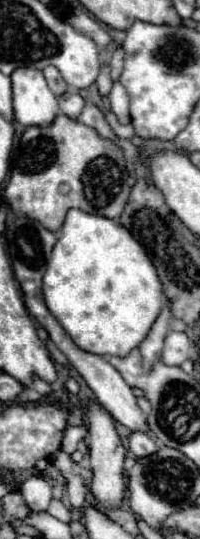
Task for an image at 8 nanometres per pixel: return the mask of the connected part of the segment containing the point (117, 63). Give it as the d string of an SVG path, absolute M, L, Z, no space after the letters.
M117 49L113 53L113 59L111 59L109 67L111 67L111 79L119 81L119 75L121 75L121 69L123 69L123 51L121 49Z

